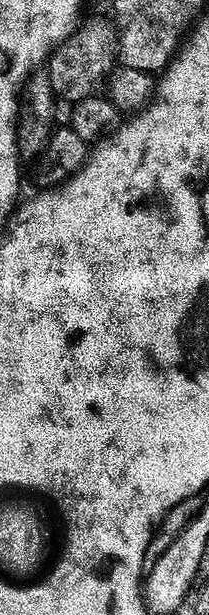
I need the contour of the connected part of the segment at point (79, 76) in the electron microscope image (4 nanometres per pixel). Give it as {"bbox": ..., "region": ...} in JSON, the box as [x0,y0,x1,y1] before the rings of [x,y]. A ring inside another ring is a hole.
{"bbox":[45,21,119,103],"region":[[[108,21],[80,24],[74,35],[51,55],[45,66],[45,75],[58,100],[76,103],[94,97],[100,92],[99,84],[111,77],[119,61],[119,35],[116,26]]]}

